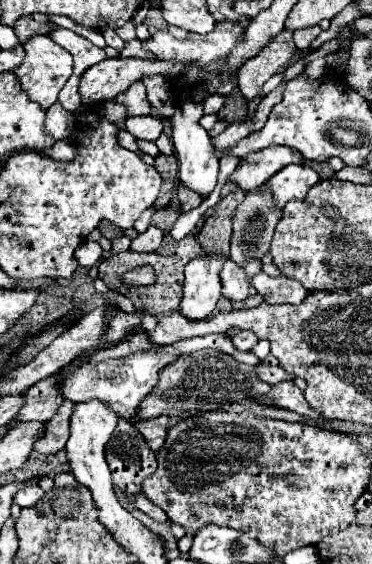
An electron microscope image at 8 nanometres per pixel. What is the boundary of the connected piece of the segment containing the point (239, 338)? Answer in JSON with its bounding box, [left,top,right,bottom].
[232,331,258,351]

